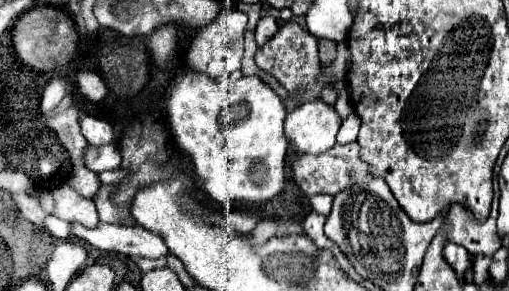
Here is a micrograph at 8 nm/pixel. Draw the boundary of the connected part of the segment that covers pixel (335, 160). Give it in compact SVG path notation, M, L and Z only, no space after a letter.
M356 141L346 145L334 145L330 151L320 155L302 155L294 161L292 173L304 195L328 193L334 197L338 195L338 191L344 191L354 183L366 183L366 179L374 179L374 175L370 175L370 165L360 157L360 147Z

